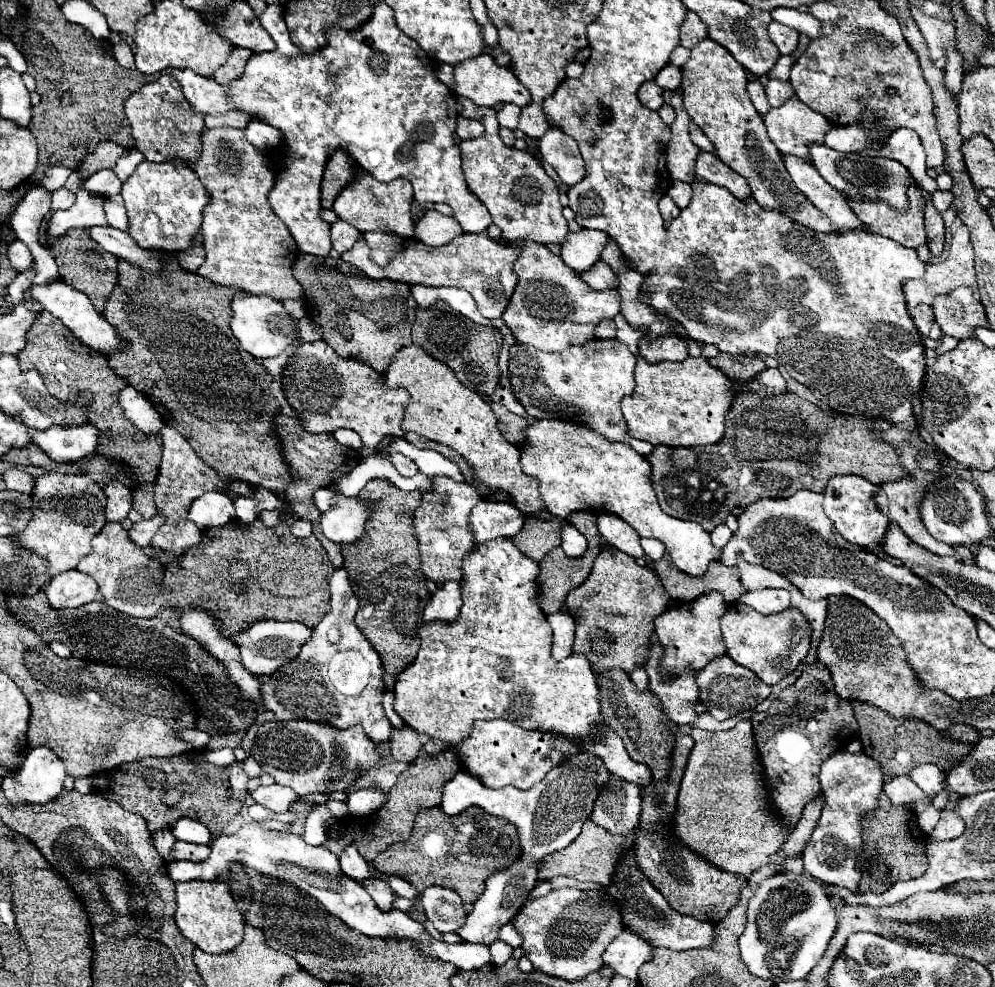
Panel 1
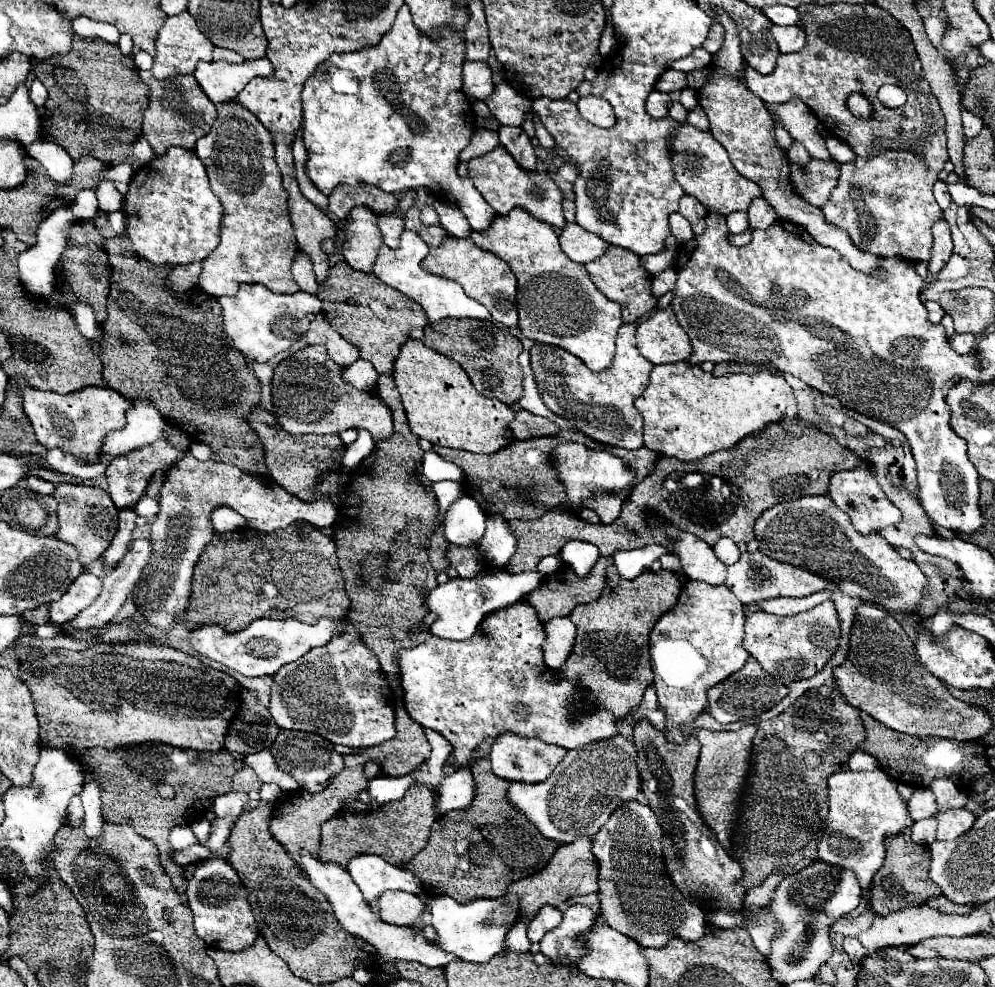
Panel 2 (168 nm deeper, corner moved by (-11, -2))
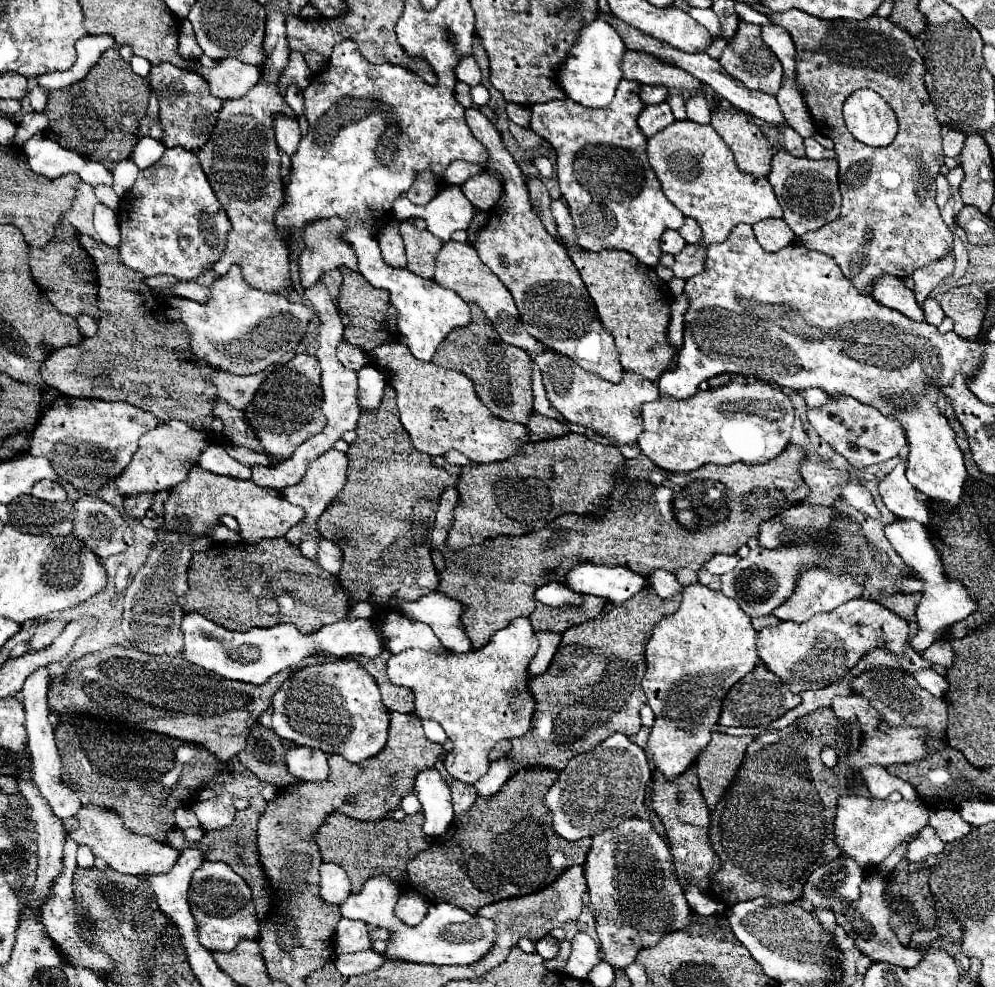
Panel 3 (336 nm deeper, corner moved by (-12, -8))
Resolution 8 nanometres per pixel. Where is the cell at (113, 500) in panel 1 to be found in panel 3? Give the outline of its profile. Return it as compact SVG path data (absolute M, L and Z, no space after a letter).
M169 421L157 425L153 431L145 433L139 441L139 449L133 455L131 463L125 467L121 477L117 477L111 485L123 495L131 497L133 493L159 493L163 489L171 489L187 477L187 471L197 465L201 451L209 445L209 439L195 431L193 427L181 421Z

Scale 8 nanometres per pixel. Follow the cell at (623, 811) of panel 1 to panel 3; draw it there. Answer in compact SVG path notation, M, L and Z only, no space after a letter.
M633 817L593 837L585 881L591 897L587 907L597 923L603 961L613 969L625 969L641 949L653 947L667 933L689 927L691 909L679 887L669 843L649 821Z

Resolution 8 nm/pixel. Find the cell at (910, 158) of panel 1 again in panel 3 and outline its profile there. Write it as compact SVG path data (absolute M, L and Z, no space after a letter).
M813 137L805 139L805 155L809 159L835 159L833 149L823 149Z

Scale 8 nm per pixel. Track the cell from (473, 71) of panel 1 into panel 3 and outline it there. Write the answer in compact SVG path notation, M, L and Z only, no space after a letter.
M473 57L461 59L455 71L457 71L457 79L465 81L467 85L479 85L479 81L481 81L481 73L479 73L479 67Z

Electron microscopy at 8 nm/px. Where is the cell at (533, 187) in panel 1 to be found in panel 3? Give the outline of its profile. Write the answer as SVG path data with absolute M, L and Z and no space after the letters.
M483 171L477 177L471 177L469 181L465 181L461 189L465 197L473 203L473 207L489 211L499 201L503 193L503 183L497 181L497 177L491 175L489 171Z

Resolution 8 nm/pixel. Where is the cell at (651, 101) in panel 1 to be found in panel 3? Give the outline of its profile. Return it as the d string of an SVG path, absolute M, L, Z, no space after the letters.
M657 103L657 105L645 105L641 115L639 115L639 129L643 131L645 137L653 137L667 125L675 121L671 109L667 103Z

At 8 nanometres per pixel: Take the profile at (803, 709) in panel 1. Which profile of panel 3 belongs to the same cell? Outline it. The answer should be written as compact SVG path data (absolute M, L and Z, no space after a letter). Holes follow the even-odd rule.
M821 707L821 709L815 709L813 713L809 713L809 715L801 717L801 719L797 719L795 723L791 723L791 725L789 725L789 727L785 727L785 729L779 729L779 731L765 731L763 735L755 737L755 739L753 739L753 743L747 747L745 759L743 759L743 763L741 763L741 767L739 767L739 773L735 775L733 783L729 785L729 789L725 791L725 795L721 797L721 801L717 803L715 811L711 813L711 827L709 827L709 839L711 839L711 843L713 843L715 851L717 851L719 859L721 859L721 871L713 875L713 889L717 891L717 887L719 887L719 891L721 891L721 897L719 897L719 899L721 899L727 907L731 907L731 905L735 905L735 903L739 903L739 901L751 901L751 899L757 899L757 897L769 897L769 899L775 899L775 901L781 901L781 903L793 903L793 901L797 901L797 899L799 899L799 895L801 895L801 887L803 887L805 879L807 879L807 877L809 877L815 869L819 869L821 865L825 865L825 863L829 863L829 861L833 861L833 859L837 859L837 857L841 855L841 849L835 845L835 839L833 839L833 817L835 817L837 797L839 797L839 795L847 795L847 793L861 793L861 795L867 795L867 797L871 797L871 795L867 793L867 787L849 787L849 783L851 783L851 779L853 779L853 769L849 769L849 765L847 765L847 759L849 759L849 753L847 753L847 743L849 743L849 737L847 737L847 733L835 733L835 729L837 729L837 727L841 727L841 721L837 721L837 717L833 717L833 709L831 709L831 707ZM825 745L833 745L833 747L837 747L837 749L841 751L841 759L839 759L839 763L837 763L835 767L827 767L827 765L821 761L821 757L819 757L819 755L821 755L821 749L823 749Z

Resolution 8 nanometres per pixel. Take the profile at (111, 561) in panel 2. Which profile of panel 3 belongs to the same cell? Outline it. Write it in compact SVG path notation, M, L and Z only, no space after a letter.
M141 493L141 495L133 495L133 497L125 497L125 513L133 519L143 519L147 509L151 507L153 495L151 493Z

